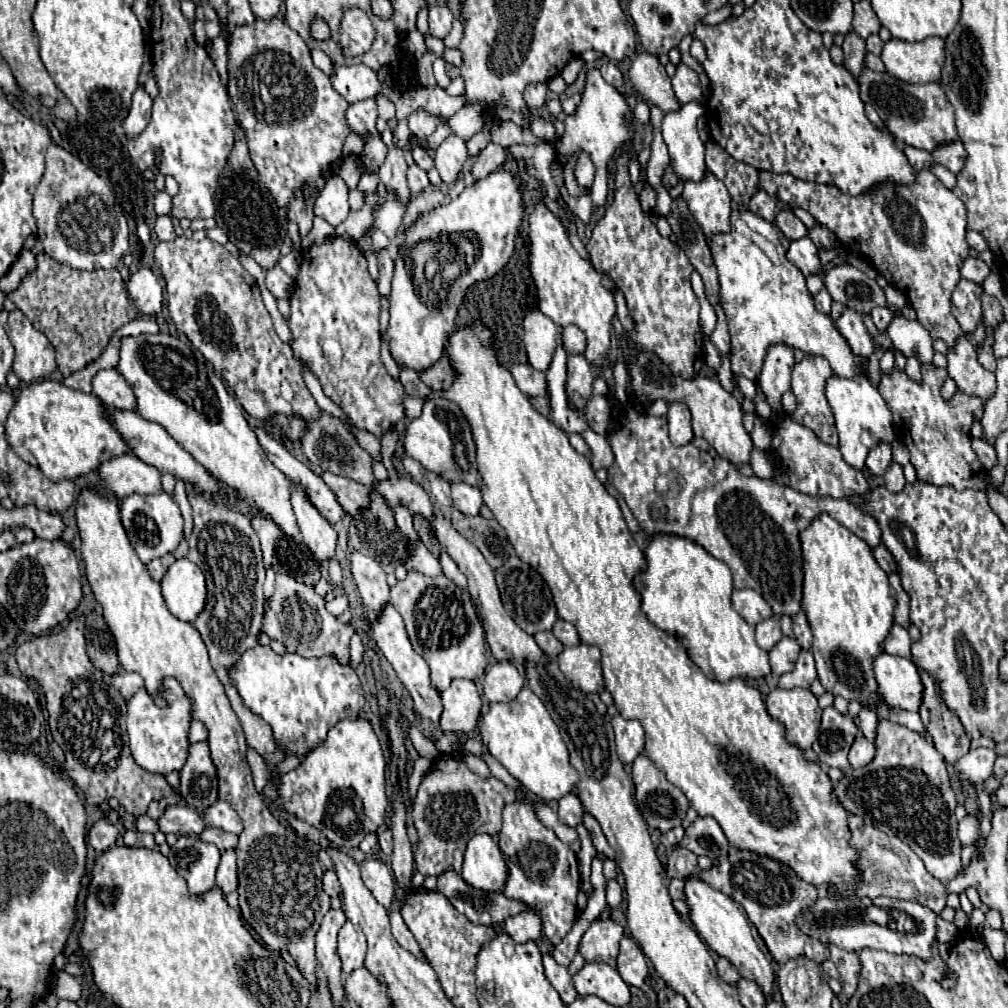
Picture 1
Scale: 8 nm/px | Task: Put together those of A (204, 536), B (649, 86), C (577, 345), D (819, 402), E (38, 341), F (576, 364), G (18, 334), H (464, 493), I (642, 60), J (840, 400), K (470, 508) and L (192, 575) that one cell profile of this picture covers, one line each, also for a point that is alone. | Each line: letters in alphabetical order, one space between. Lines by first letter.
A
B I
C
D
E G
F
H K
J
L

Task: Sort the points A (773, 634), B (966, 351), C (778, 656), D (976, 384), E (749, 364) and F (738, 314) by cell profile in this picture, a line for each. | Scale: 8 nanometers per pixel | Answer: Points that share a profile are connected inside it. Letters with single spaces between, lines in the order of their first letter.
A
B D
C
E F

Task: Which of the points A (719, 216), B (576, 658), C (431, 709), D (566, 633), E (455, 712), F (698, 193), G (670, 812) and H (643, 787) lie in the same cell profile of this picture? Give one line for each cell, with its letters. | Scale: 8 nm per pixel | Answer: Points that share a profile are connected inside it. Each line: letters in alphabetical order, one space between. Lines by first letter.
A F
B
C
D
E
G H

